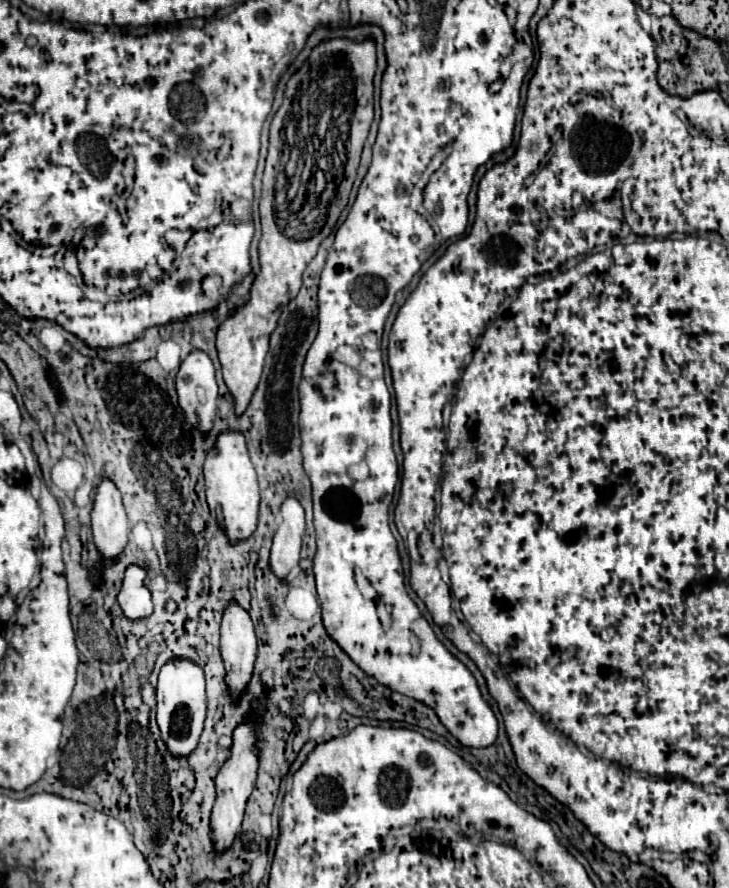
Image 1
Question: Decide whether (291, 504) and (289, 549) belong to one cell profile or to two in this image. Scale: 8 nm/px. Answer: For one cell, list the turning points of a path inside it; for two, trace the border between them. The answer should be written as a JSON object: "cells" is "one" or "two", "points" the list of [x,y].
{"cells":"one","points":[[294,527]]}

